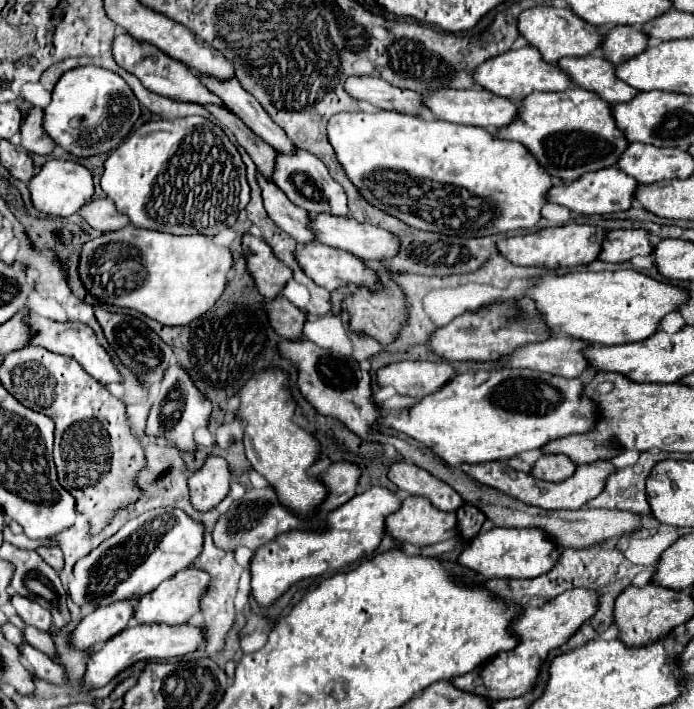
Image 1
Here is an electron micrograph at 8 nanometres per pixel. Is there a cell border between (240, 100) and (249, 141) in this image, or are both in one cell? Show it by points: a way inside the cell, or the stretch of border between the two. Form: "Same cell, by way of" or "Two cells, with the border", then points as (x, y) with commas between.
Two cells, with the border (222, 106), (241, 118), (258, 137), (261, 137), (269, 146), (272, 146), (276, 152)

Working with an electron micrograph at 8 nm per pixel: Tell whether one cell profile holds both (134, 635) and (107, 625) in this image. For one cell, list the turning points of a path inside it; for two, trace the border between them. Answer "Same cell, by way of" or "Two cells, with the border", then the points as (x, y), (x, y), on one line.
Two cells, with the border (90, 652), (96, 649), (97, 646), (101, 646), (102, 643), (109, 641), (119, 632), (124, 632), (133, 623)

